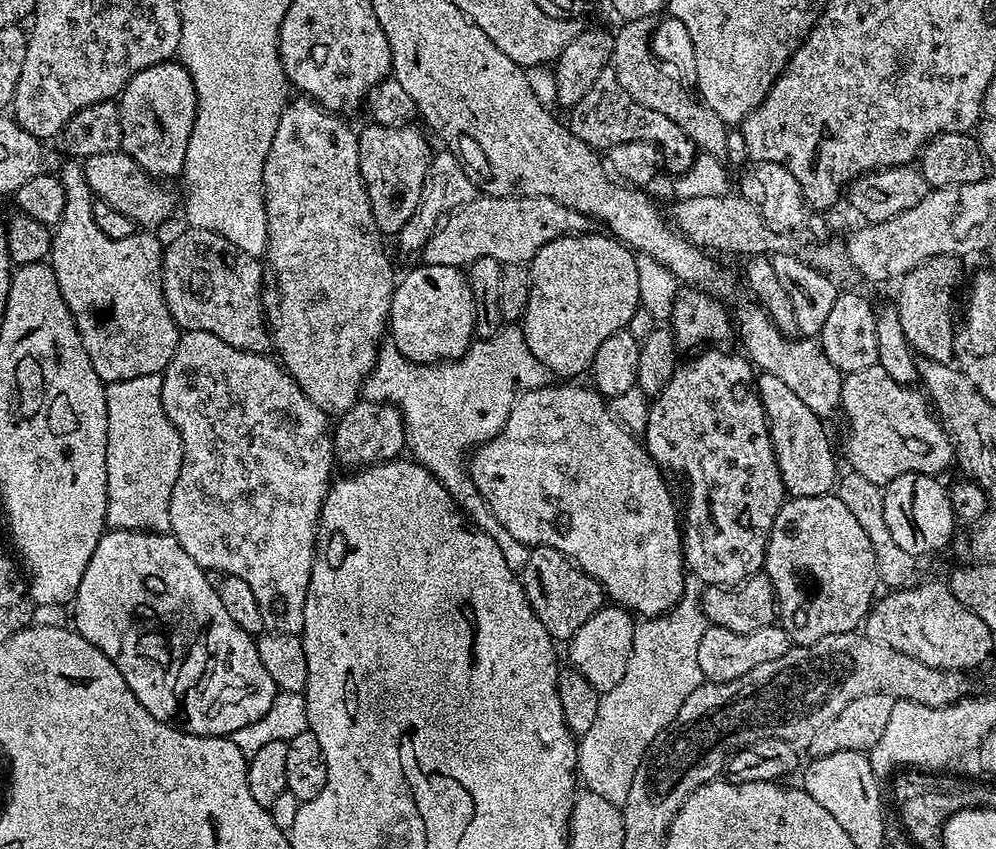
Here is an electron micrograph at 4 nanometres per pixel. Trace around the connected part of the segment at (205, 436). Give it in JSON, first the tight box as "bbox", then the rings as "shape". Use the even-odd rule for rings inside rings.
{"bbox":[160,330,334,636],"shape":[[[202,330],[181,331],[178,346],[170,362],[164,367],[160,381],[162,382],[162,406],[166,412],[166,418],[172,423],[175,435],[176,432],[180,435],[177,436],[178,442],[184,451],[178,482],[174,482],[174,494],[170,494],[171,535],[176,537],[182,550],[186,550],[186,554],[190,554],[190,558],[198,562],[200,568],[212,574],[220,572],[219,574],[224,576],[242,578],[242,582],[247,582],[254,598],[258,598],[258,610],[262,610],[262,622],[267,631],[300,636],[304,630],[306,594],[310,586],[310,574],[316,553],[316,527],[320,524],[320,511],[334,480],[334,475],[332,476],[334,453],[328,413],[314,406],[310,398],[306,398],[304,391],[296,385],[295,378],[271,355],[226,346],[222,338],[214,338],[214,334],[206,334]]]}

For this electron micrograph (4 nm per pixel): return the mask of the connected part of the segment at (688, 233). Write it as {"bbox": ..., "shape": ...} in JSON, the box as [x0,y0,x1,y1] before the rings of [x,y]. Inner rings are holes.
{"bbox":[670,194,781,258],"shape":[[[729,194],[718,198],[677,199],[675,203],[676,205],[672,208],[672,217],[670,216],[671,223],[681,236],[686,237],[691,244],[695,244],[698,248],[711,250],[713,253],[741,252],[741,257],[744,258],[775,254],[781,251],[781,237],[770,231],[766,222],[758,214],[758,210],[754,206],[750,206],[750,202],[746,202],[739,194]]]}

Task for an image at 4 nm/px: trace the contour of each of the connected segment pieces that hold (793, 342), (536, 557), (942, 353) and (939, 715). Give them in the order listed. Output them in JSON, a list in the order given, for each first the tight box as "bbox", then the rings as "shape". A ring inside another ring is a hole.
[{"bbox":[734,306,842,418],"shape":[[[759,306],[740,308],[734,312],[734,328],[738,340],[740,336],[744,343],[743,351],[747,359],[760,372],[769,372],[774,374],[774,378],[782,378],[782,382],[786,382],[786,386],[790,386],[790,390],[794,390],[794,394],[798,394],[798,398],[802,398],[802,402],[806,402],[806,406],[810,406],[816,416],[829,418],[837,415],[842,373],[834,366],[834,362],[830,362],[830,358],[826,358],[815,339],[783,336],[778,326],[774,326],[774,322]]]},{"bbox":[518,547,605,642],"shape":[[[533,547],[526,558],[526,566],[518,573],[524,596],[530,602],[538,622],[546,626],[553,641],[567,642],[605,603],[604,589],[576,567],[567,556],[553,548]]]},{"bbox":[894,256,964,364],"shape":[[[935,256],[899,277],[900,293],[894,297],[894,303],[902,330],[913,350],[925,360],[947,364],[953,359],[952,307],[956,304],[956,291],[964,280],[964,268],[960,264],[963,263],[959,256]]]},{"bbox":[867,700,979,778],"shape":[[[897,700],[890,710],[890,722],[882,738],[867,753],[870,766],[878,778],[885,778],[897,770],[944,770],[951,760],[959,758],[963,752],[977,747],[979,738],[964,738],[960,730],[960,720],[964,722],[964,708],[959,703],[955,706],[931,708],[915,704],[909,700]]]}]

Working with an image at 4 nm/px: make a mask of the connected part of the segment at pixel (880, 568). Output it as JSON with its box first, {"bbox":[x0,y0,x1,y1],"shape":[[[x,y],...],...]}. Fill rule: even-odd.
{"bbox":[834,470,917,590],"shape":[[[848,470],[837,479],[834,495],[840,499],[842,506],[854,514],[854,518],[861,524],[862,530],[866,530],[866,538],[870,538],[870,546],[874,546],[874,562],[876,563],[876,579],[885,589],[895,590],[907,588],[913,583],[912,575],[916,572],[917,557],[906,554],[894,537],[890,535],[890,529],[886,527],[886,510],[884,509],[884,493],[881,485],[862,478],[862,474]]]}

